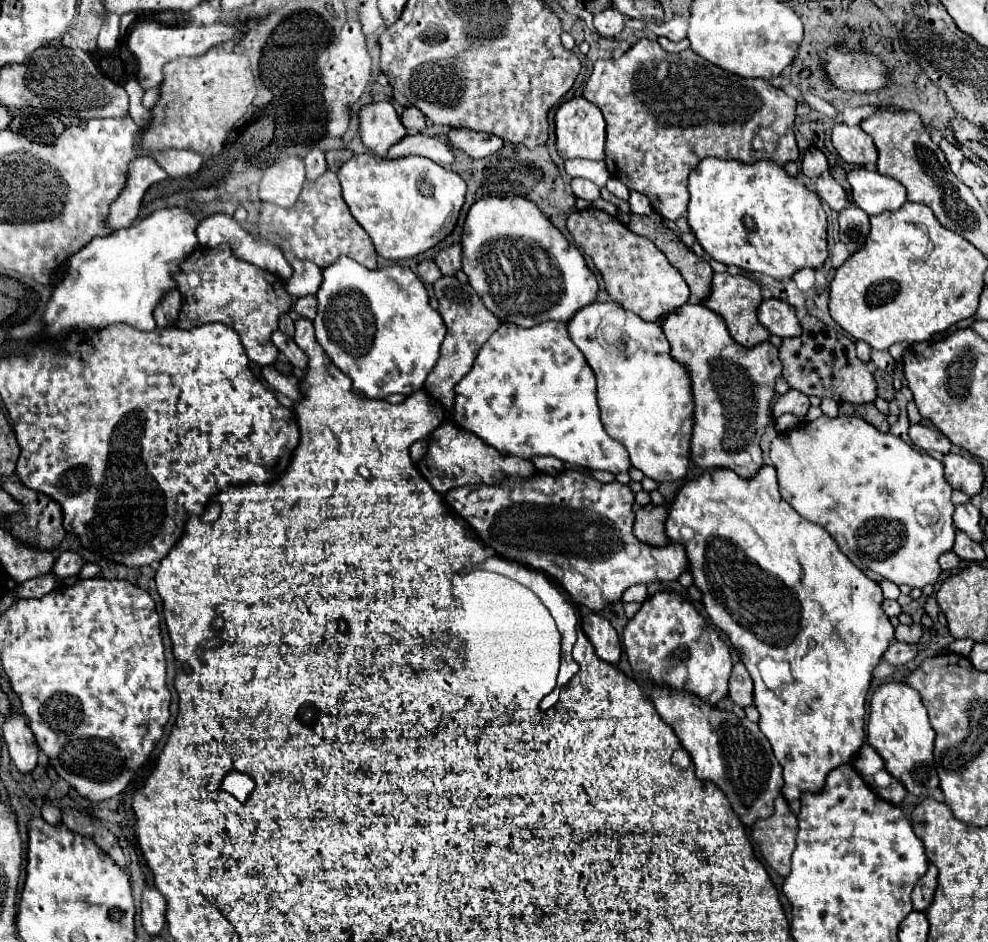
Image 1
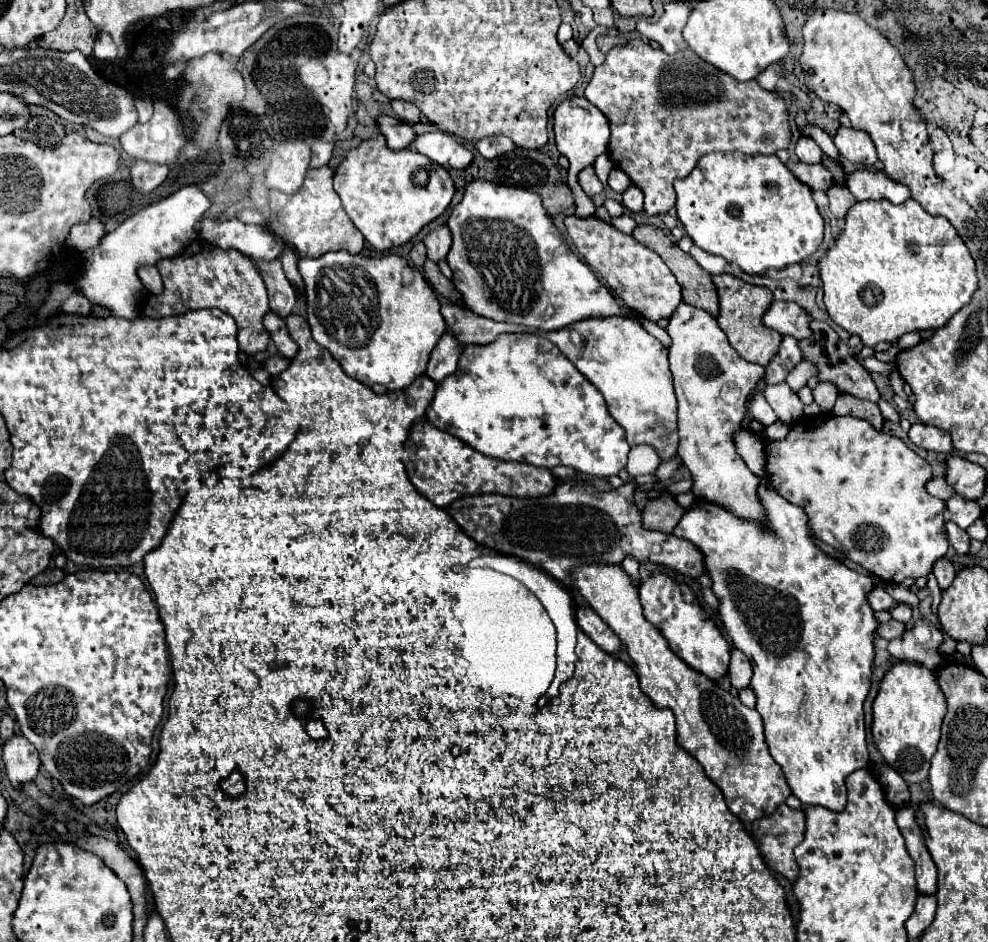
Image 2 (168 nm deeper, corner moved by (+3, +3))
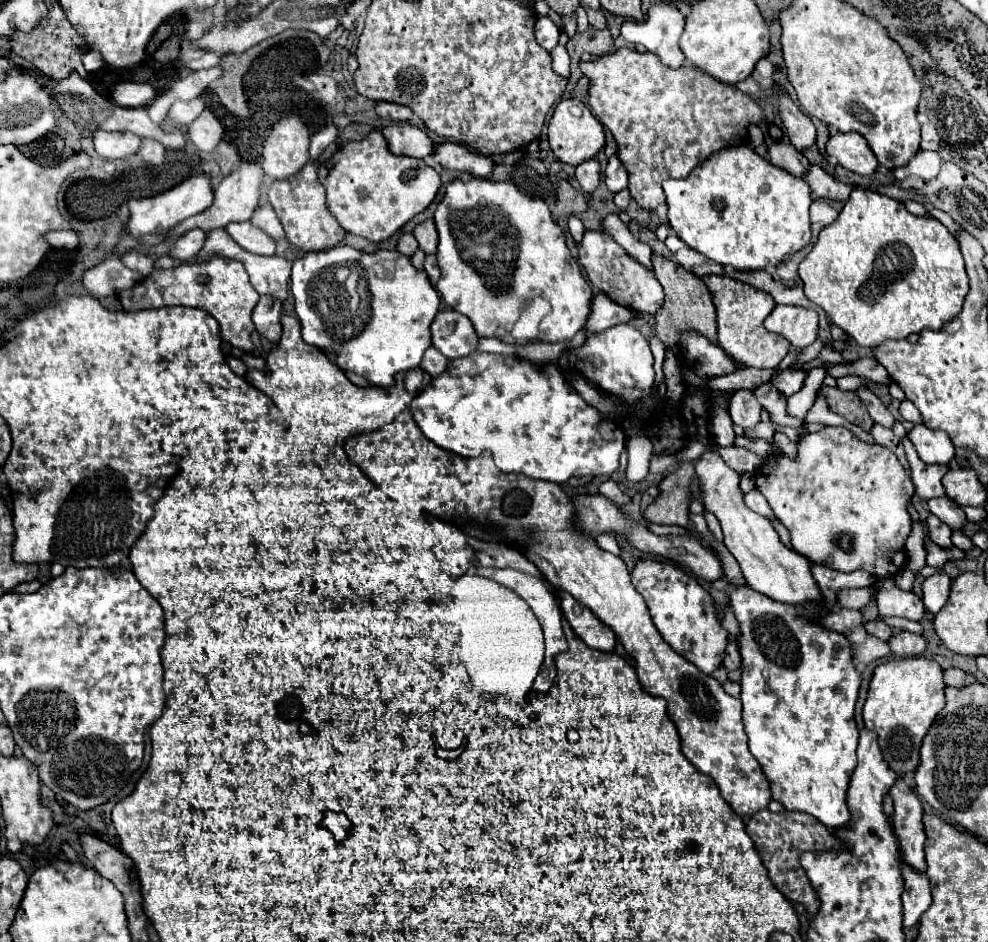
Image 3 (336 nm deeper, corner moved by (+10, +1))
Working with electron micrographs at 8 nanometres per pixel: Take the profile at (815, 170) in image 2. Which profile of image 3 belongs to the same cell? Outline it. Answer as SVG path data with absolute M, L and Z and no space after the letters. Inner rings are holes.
M774 144L768 148L768 158L774 166L790 172L792 176L804 178L810 170L810 162L804 158L802 152L792 150L790 144Z

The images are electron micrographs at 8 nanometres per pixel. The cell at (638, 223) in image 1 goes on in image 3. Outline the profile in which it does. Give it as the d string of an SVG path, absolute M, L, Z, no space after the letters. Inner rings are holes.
M652 254L652 270L658 278L658 282L664 286L664 306L658 312L658 316L654 318L654 326L652 326L652 334L662 340L664 346L674 346L678 342L678 334L682 330L696 330L702 336L710 338L710 342L716 342L716 310L712 304L712 296L706 288L706 284L702 282L702 278L698 278L694 272L682 268L680 264L660 256L660 254Z

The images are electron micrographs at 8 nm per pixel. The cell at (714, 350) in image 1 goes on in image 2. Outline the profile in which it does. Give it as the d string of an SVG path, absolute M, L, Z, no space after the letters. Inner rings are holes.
M681 302L673 312L667 332L673 340L669 364L679 400L679 456L693 476L697 500L713 502L737 518L763 524L765 508L757 496L761 480L753 476L733 446L733 432L741 428L747 402L765 374L765 368L743 360L727 342L717 320L695 306Z

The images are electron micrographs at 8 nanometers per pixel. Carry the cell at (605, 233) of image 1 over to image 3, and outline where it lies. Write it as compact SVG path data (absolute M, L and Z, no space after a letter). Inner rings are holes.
M586 230L578 246L578 262L584 266L590 282L616 304L640 312L644 316L656 316L658 310L662 310L664 288L660 286L654 272L638 260L634 260L622 246L614 242L612 236L598 230Z

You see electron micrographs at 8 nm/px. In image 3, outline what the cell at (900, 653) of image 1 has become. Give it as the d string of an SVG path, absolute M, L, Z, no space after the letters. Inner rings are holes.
M906 630L894 634L888 644L890 644L890 650L902 658L922 656L928 648L928 642L922 634L914 634L914 632L906 632Z

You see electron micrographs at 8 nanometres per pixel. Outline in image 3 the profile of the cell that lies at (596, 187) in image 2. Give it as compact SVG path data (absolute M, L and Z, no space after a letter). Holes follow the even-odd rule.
M598 160L582 162L576 168L576 182L580 184L580 188L586 194L592 194L598 188L598 184L600 184L600 164L598 164Z

